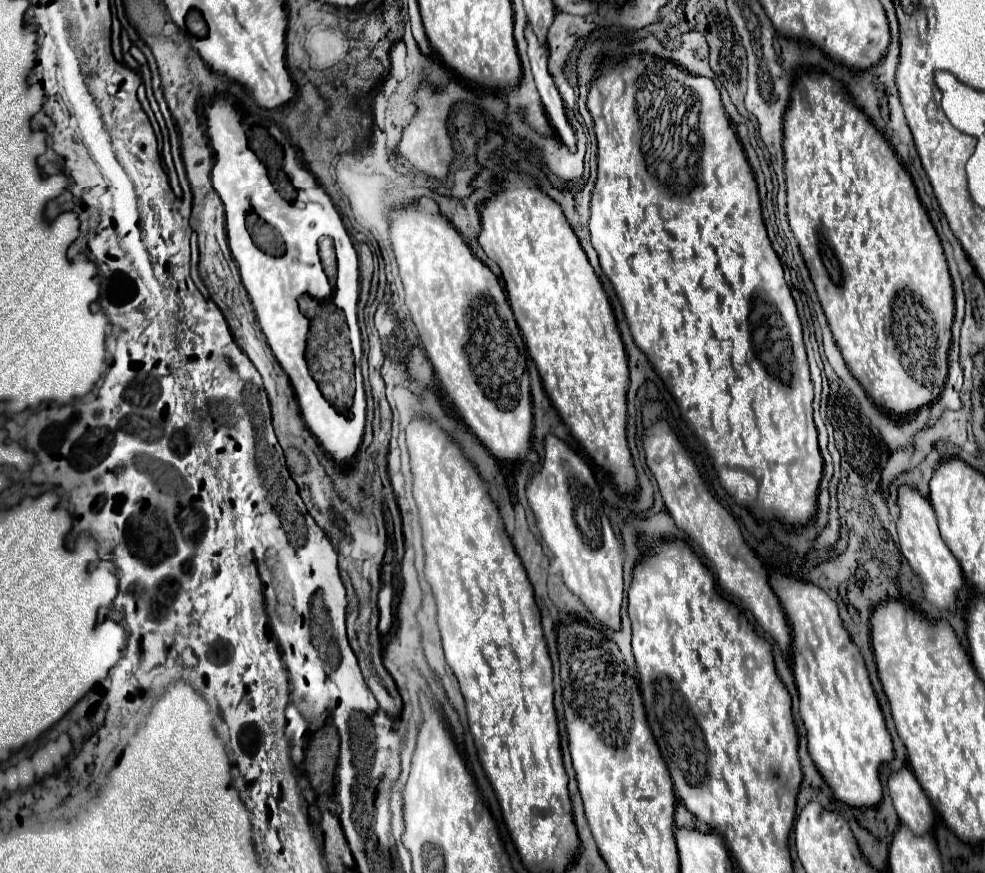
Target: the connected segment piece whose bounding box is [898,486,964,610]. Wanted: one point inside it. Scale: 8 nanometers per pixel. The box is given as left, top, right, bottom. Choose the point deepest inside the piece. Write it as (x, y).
(920, 541)

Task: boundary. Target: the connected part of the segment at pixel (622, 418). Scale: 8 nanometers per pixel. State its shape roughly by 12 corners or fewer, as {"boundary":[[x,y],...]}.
{"boundary":[[502,172],[480,246],[546,394],[636,488],[628,360],[560,204]]}

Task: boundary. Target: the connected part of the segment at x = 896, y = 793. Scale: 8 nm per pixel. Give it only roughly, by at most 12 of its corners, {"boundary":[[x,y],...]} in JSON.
{"boundary":[[908,766],[888,792],[902,824],[932,830],[934,808]]}

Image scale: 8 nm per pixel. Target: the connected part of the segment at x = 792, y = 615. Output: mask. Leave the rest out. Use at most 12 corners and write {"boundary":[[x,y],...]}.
{"boundary":[[776,568],[808,752],[840,802],[882,800],[894,748],[822,588]]}

